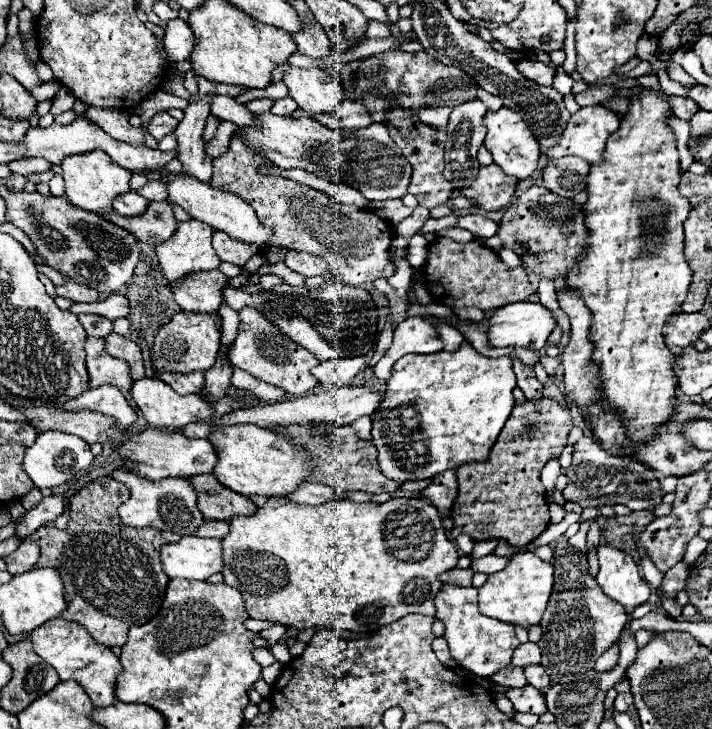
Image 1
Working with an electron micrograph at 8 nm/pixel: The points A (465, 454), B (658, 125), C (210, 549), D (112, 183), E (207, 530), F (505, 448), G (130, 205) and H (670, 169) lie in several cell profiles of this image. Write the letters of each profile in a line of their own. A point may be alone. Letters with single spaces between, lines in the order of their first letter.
A
B H
C
D
E
F
G

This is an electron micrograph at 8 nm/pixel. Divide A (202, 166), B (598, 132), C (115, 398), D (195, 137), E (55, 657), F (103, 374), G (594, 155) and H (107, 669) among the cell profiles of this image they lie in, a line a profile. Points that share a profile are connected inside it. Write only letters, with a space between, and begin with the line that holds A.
A D
B G
C
E H
F

